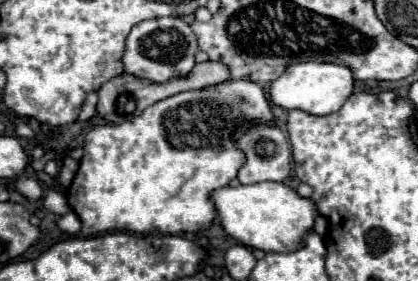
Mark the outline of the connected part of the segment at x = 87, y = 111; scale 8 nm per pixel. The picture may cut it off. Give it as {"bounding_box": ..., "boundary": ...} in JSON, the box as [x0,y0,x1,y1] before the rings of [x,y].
{"bounding_box":[78,92,98,122],"boundary":[[[91,92],[86,97],[86,100],[84,101],[81,111],[78,117],[79,122],[88,121],[90,118],[95,116],[96,114],[96,104],[98,101],[98,96],[95,95],[96,92]]]}

